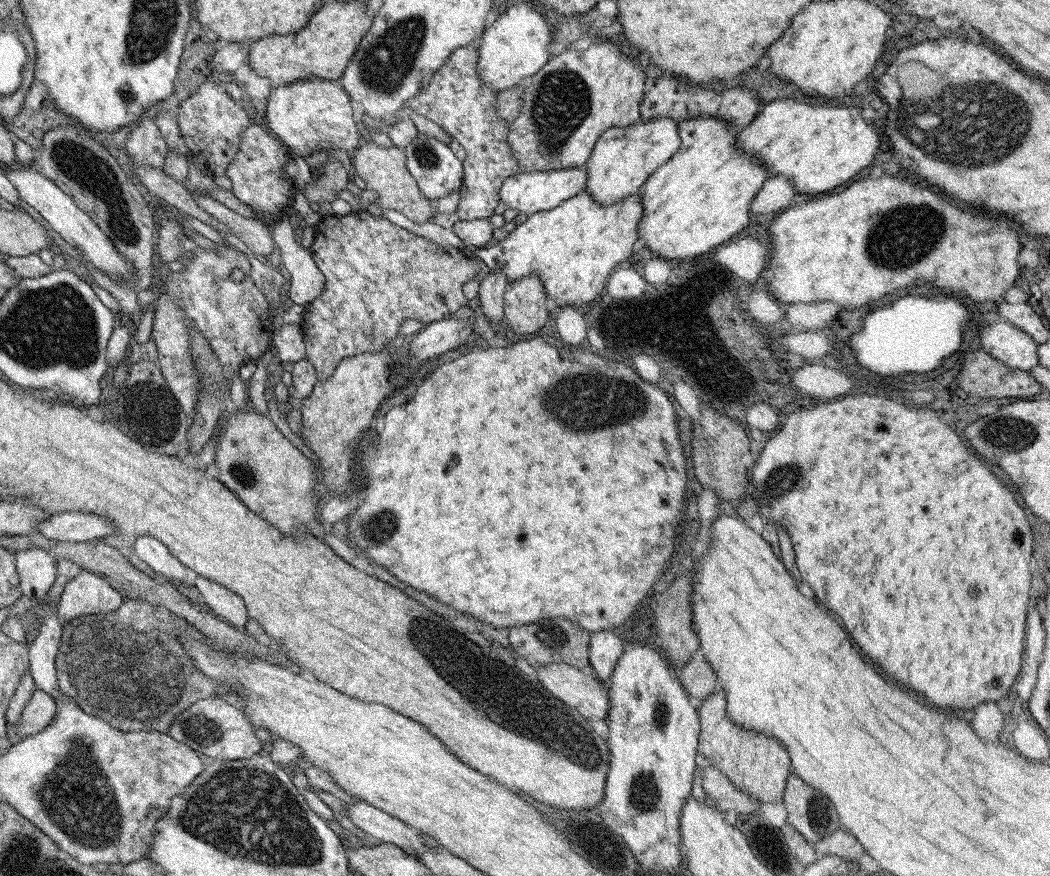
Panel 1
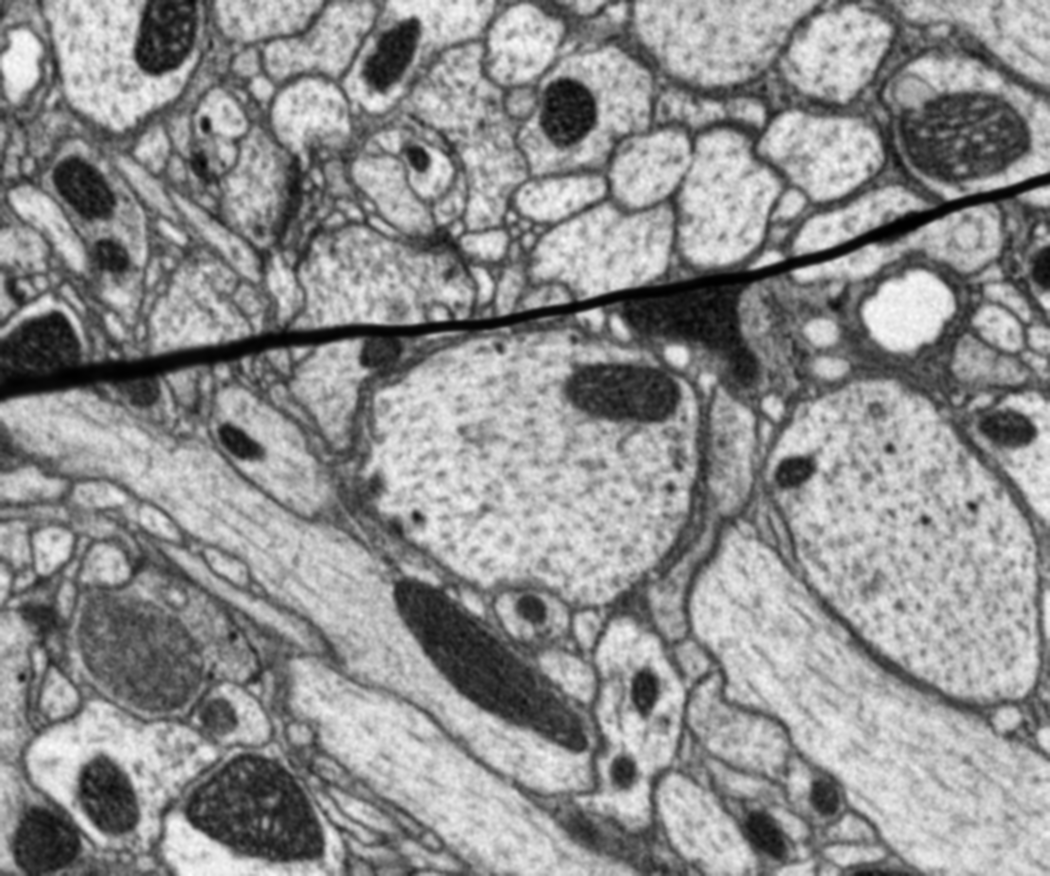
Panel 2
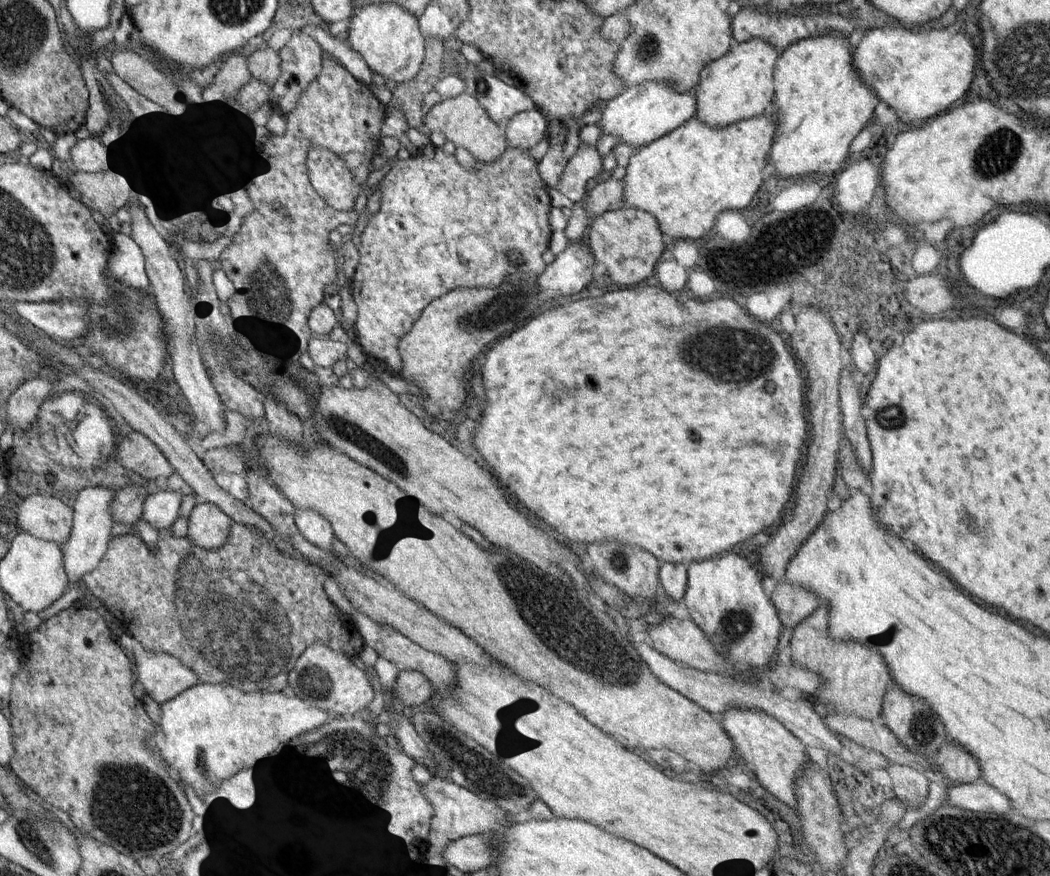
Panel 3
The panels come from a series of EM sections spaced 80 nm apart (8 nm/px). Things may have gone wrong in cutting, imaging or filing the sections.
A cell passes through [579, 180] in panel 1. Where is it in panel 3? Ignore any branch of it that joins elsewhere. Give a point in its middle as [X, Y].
[643, 113]

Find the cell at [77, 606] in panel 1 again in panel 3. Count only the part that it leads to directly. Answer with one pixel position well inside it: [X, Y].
[209, 527]

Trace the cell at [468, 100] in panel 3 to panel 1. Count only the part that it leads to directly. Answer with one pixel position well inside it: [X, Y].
[385, 170]

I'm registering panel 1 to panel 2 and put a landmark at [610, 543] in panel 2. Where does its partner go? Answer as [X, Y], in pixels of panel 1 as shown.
[621, 556]

